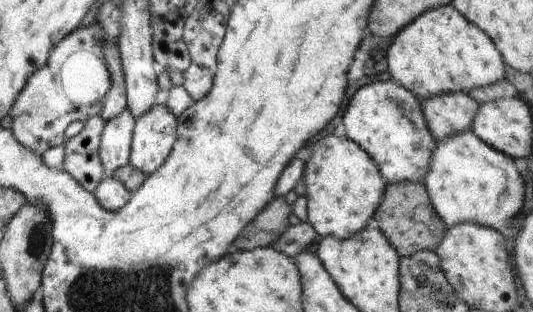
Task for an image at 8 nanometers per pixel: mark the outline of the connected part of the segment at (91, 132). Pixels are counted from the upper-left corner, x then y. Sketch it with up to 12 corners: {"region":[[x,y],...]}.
{"region":[[92,116],[63,145],[61,168],[91,193],[107,175],[104,124]]}

